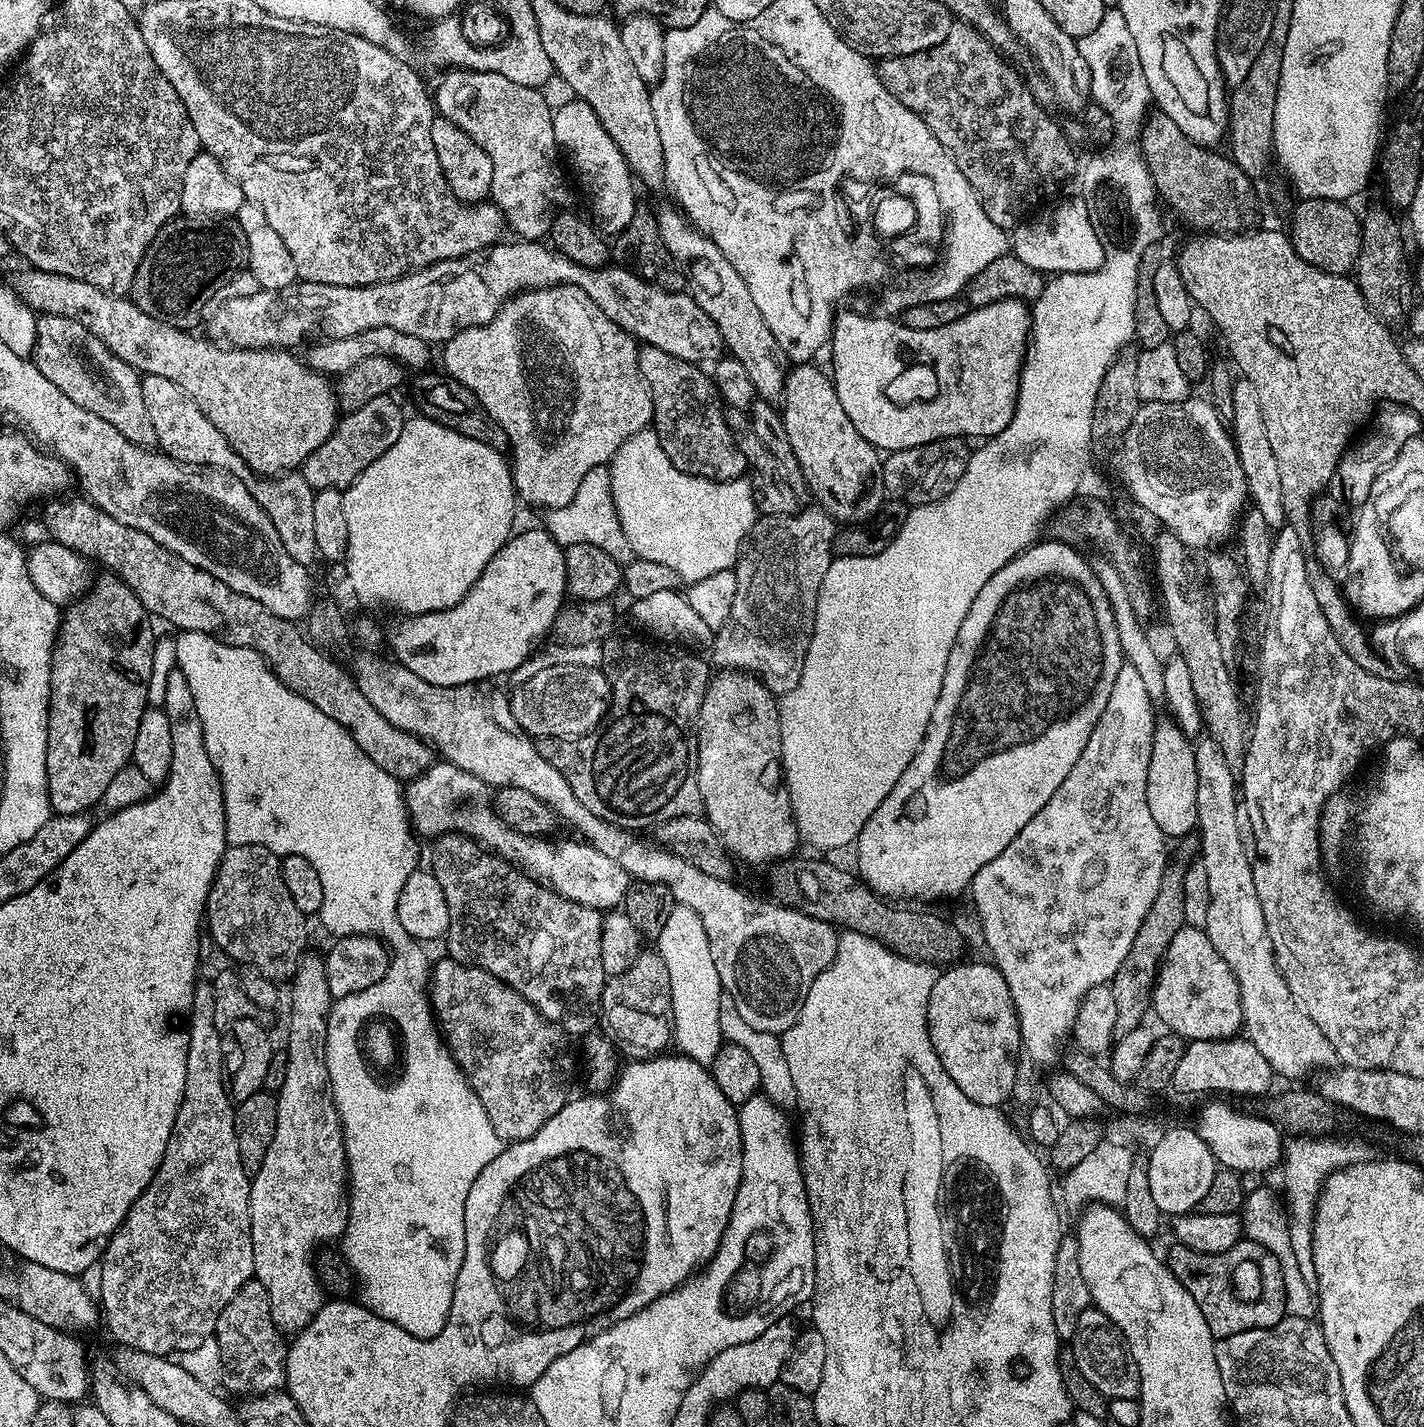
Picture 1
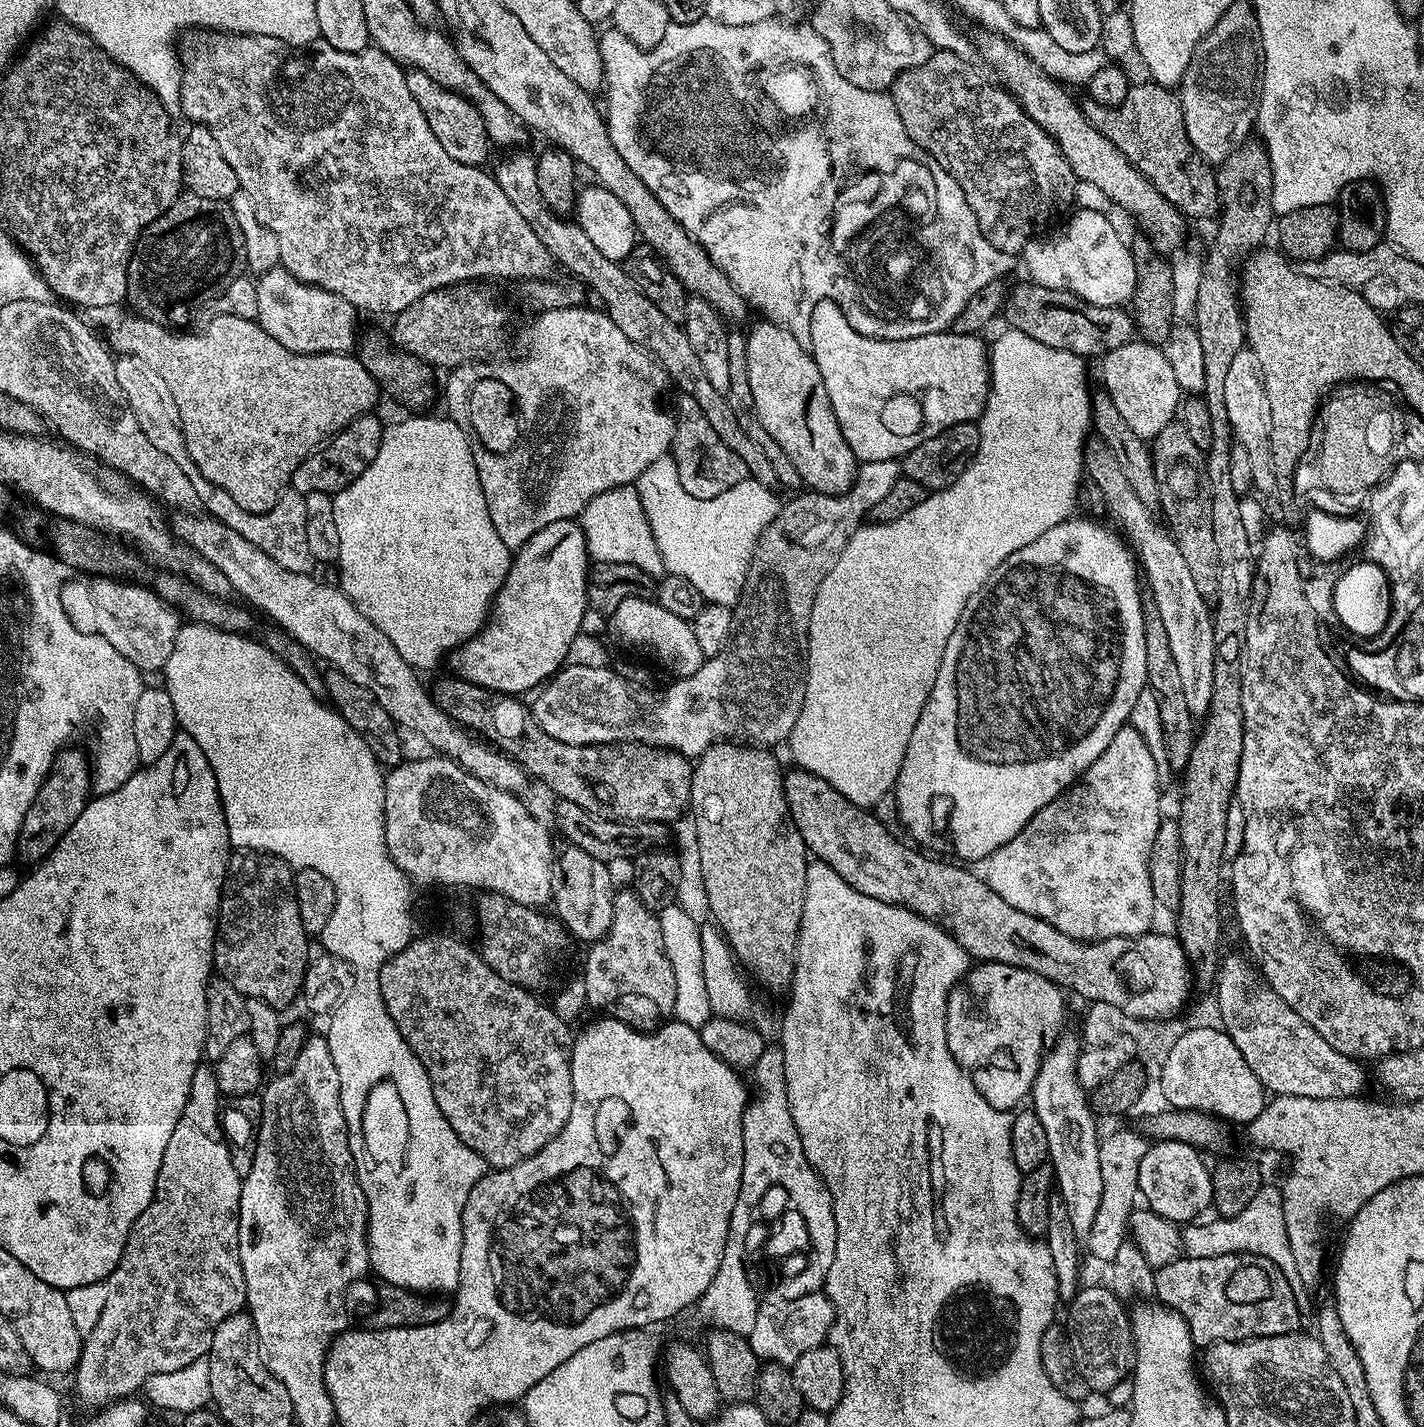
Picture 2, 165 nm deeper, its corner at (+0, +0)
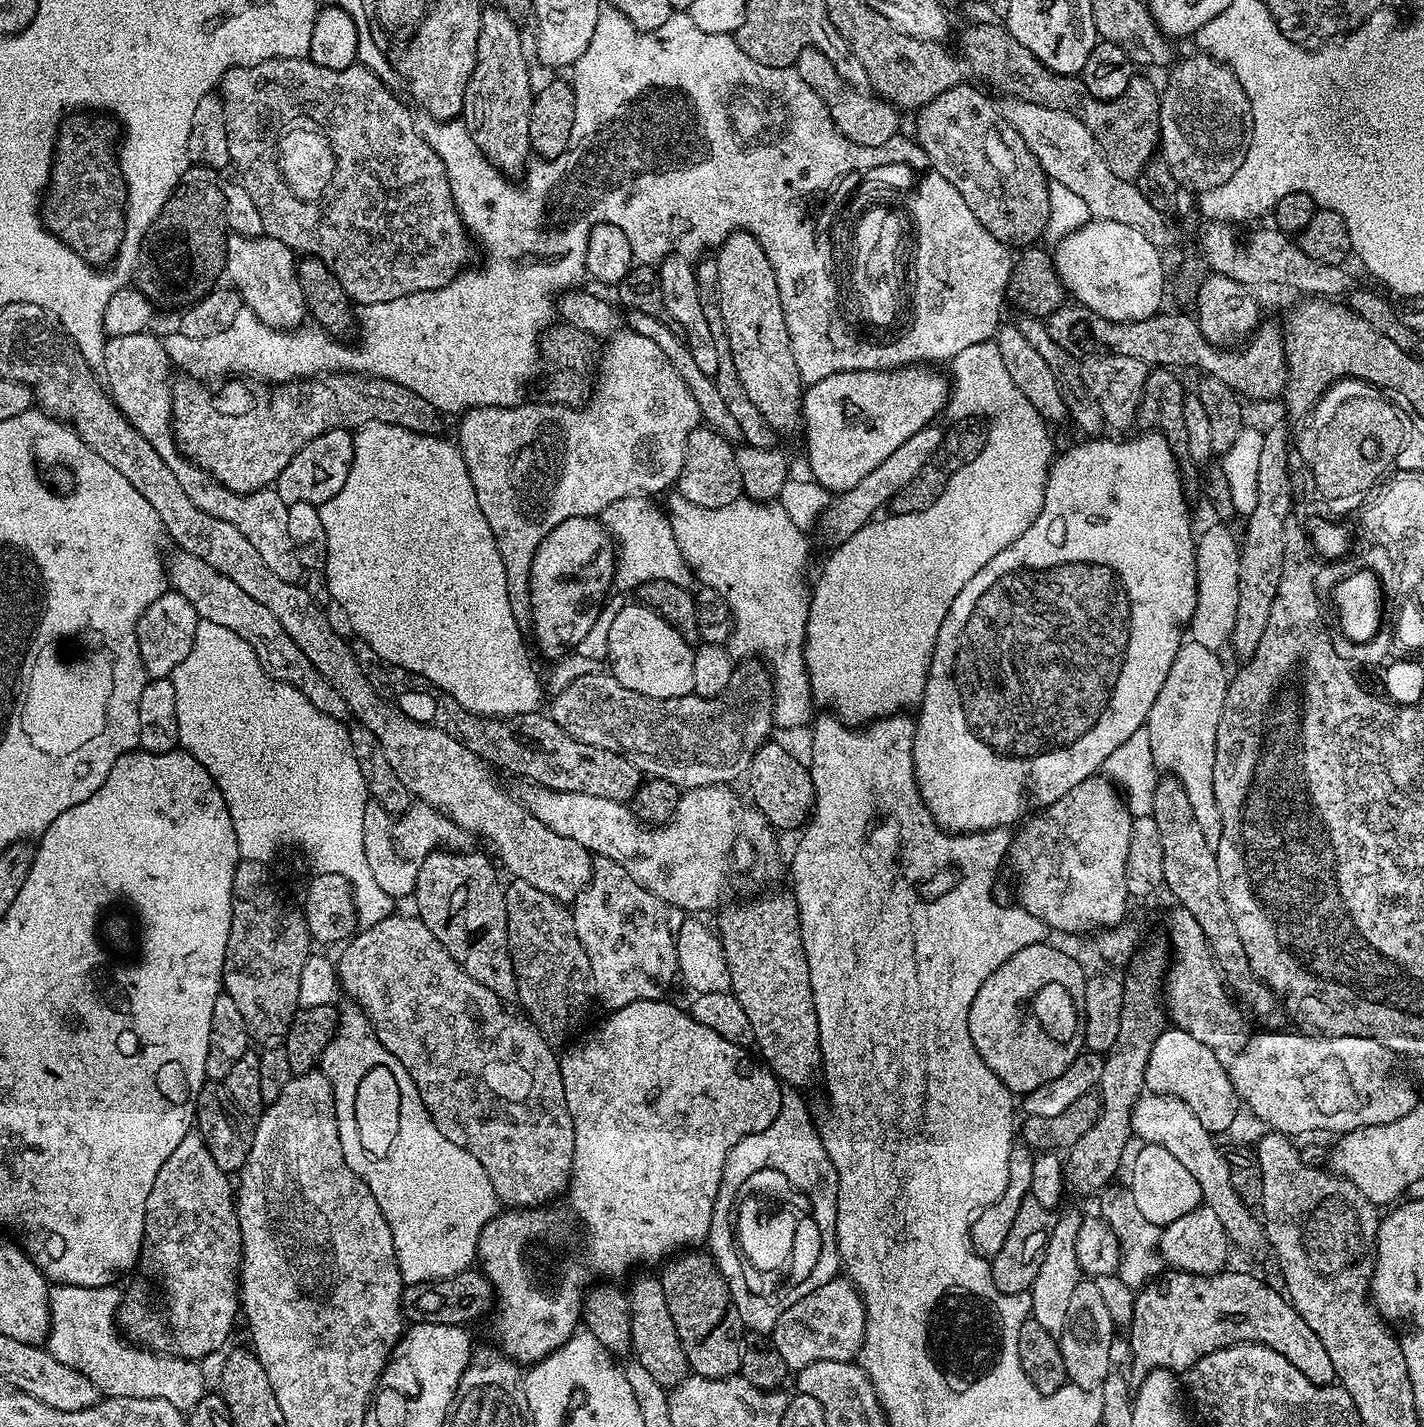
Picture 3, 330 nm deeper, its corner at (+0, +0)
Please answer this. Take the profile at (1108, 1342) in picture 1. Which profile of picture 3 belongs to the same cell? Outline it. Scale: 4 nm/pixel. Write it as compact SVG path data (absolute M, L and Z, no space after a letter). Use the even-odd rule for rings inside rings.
M1092 1278L1081 1279L1078 1286L1074 1286L1074 1294L1070 1297L1070 1307L1066 1309L1066 1322L1064 1328L1058 1333L1058 1343L1062 1362L1066 1366L1066 1374L1071 1383L1078 1385L1079 1388L1089 1390L1099 1389L1104 1383L1106 1374L1112 1368L1110 1366L1110 1346L1114 1339L1112 1333L1112 1312L1108 1309L1108 1300L1104 1297L1104 1292L1099 1288L1097 1281Z

